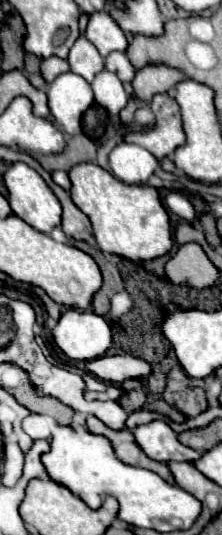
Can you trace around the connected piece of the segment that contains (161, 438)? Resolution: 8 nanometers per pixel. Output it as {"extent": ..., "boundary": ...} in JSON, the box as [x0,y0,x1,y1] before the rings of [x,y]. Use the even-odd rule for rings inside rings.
{"extent":[134,420,202,462],"boundary":[[[162,420],[146,424],[146,426],[138,426],[134,430],[136,442],[140,444],[140,448],[158,462],[194,462],[198,460],[202,454],[180,444],[176,438],[176,432]]]}

